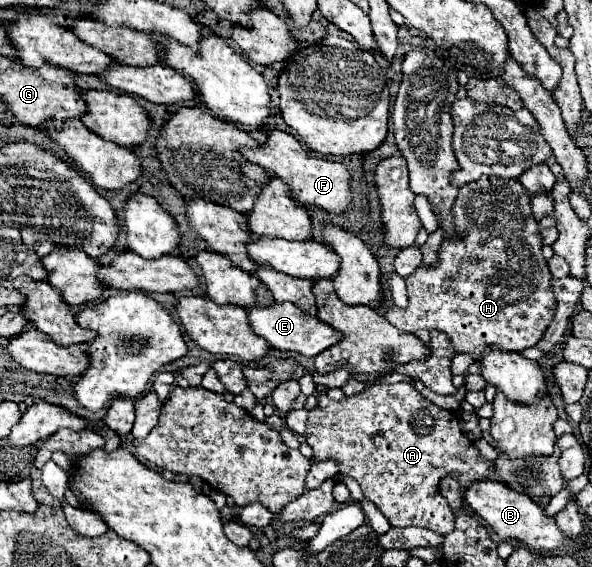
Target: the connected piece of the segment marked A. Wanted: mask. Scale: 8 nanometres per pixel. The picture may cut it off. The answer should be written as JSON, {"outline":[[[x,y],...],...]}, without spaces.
{"outline":[[[376,382],[364,392],[342,398],[338,402],[330,400],[326,394],[318,396],[318,406],[308,412],[308,428],[304,434],[308,446],[312,448],[312,462],[334,460],[340,466],[342,476],[354,478],[366,500],[374,502],[378,510],[388,518],[396,528],[418,526],[428,528],[436,534],[448,534],[454,530],[454,514],[438,492],[440,478],[454,474],[462,486],[472,484],[474,480],[486,480],[492,472],[492,464],[482,460],[474,442],[462,432],[460,418],[454,412],[438,408],[426,400],[414,386],[408,382],[386,384]]]}

